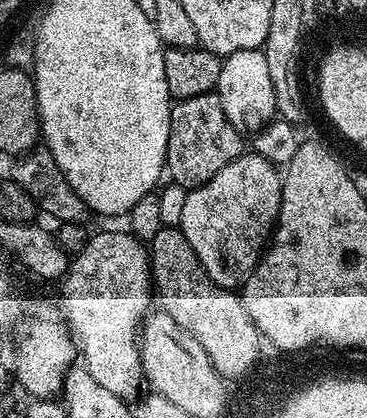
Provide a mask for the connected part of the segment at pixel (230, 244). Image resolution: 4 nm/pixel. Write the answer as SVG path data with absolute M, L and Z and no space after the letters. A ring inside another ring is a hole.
M242 153L228 168L220 168L208 184L189 191L184 200L180 228L206 267L207 276L220 287L236 284L239 276L249 276L254 271L282 209L283 175L279 167L262 153L253 153ZM214 246L227 259L214 258Z

